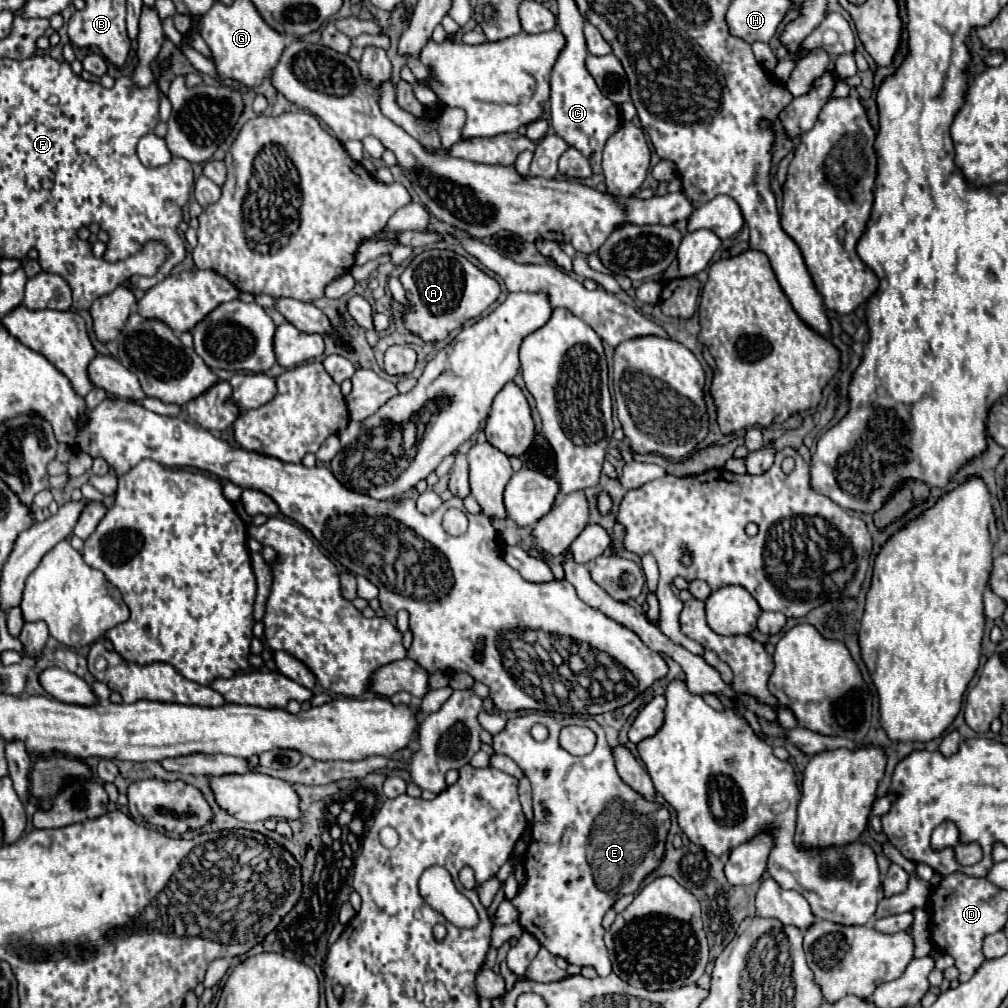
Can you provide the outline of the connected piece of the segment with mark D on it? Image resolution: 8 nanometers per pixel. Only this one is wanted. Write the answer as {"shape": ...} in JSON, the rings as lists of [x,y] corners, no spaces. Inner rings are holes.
{"shape":[[[942,875],[940,883],[930,891],[932,909],[932,943],[940,953],[954,957],[960,971],[960,981],[968,981],[976,969],[986,961],[982,955],[982,941],[986,935],[1002,931],[1004,925],[1004,901],[998,901],[998,887],[986,879],[970,879],[966,875]]]}

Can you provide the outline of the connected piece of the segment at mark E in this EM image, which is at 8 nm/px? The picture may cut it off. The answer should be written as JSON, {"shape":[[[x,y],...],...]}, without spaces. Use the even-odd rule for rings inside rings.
{"shape":[[[528,713],[528,715],[520,715],[520,717],[514,717],[514,719],[508,719],[506,723],[506,729],[498,735],[494,735],[494,743],[492,743],[494,751],[498,755],[508,755],[510,759],[514,759],[518,763],[518,767],[524,771],[524,775],[530,779],[532,783],[532,793],[534,793],[534,813],[536,813],[536,821],[534,821],[534,827],[532,827],[532,841],[524,853],[524,869],[526,869],[526,877],[528,877],[528,883],[520,889],[520,893],[512,899],[514,907],[520,911],[520,927],[524,931],[528,931],[530,935],[534,935],[542,947],[546,947],[552,955],[556,957],[562,957],[566,959],[568,963],[574,963],[574,965],[590,965],[596,969],[596,973],[600,977],[606,977],[610,975],[610,959],[608,959],[608,951],[606,951],[606,945],[604,945],[604,929],[602,929],[602,917],[604,913],[614,905],[614,901],[624,895],[624,893],[636,893],[640,889],[640,883],[644,881],[644,877],[654,871],[660,861],[662,861],[662,855],[664,855],[664,841],[666,841],[666,833],[668,833],[668,827],[670,827],[670,815],[664,807],[660,807],[658,803],[648,803],[644,797],[638,797],[638,793],[634,793],[620,777],[618,777],[618,771],[616,771],[616,765],[614,765],[614,755],[612,755],[612,749],[610,745],[606,743],[606,735],[604,735],[604,729],[594,721],[594,719],[580,719],[580,717],[570,717],[570,715],[562,715],[562,717],[556,717],[552,713]],[[536,723],[542,723],[548,727],[550,735],[544,743],[538,743],[534,741],[534,737],[530,735],[530,729],[532,725]],[[566,725],[584,725],[584,727],[590,727],[594,733],[596,733],[596,747],[592,753],[584,755],[584,757],[574,757],[570,755],[568,751],[564,751],[560,745],[558,745],[558,733],[562,727]]]}

